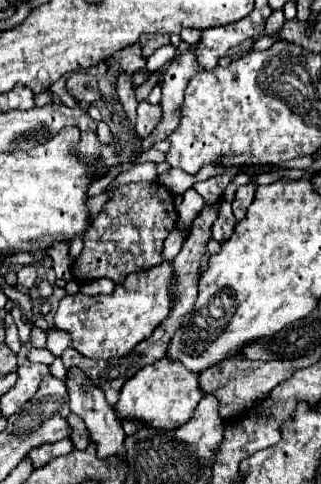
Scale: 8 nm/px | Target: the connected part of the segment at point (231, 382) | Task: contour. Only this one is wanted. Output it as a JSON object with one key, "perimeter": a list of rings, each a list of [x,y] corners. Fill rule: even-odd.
{"perimeter":[[[232,358],[226,362],[220,362],[218,366],[212,366],[210,370],[206,370],[206,374],[200,374],[198,382],[200,382],[200,390],[204,394],[212,394],[218,400],[218,412],[222,420],[228,420],[236,414],[240,414],[240,410],[248,410],[256,404],[256,400],[260,402],[262,398],[266,398],[270,394],[270,390],[274,386],[278,386],[280,382],[289,379],[292,374],[300,366],[300,358],[292,360],[271,360],[262,362],[262,360],[246,360],[246,358]]]}

